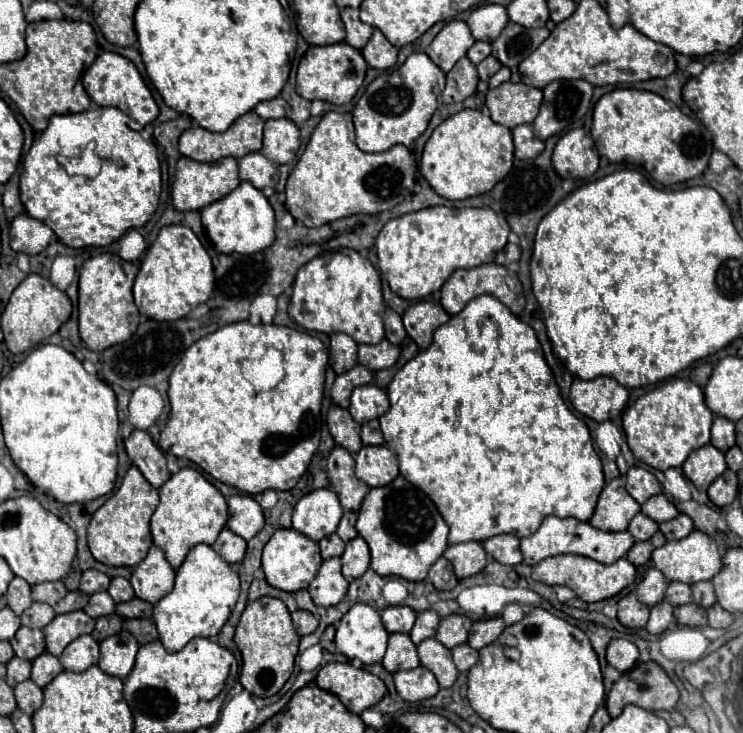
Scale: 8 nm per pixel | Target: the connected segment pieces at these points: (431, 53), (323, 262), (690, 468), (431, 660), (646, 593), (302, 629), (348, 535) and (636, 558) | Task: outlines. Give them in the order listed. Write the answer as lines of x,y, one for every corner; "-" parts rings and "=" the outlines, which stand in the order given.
450,21
442,27
426,53
444,73
448,73
456,65
456,61
466,55
474,41
476,39
470,35
466,21
=
354,249
328,251
300,267
288,305
290,319
308,331
322,331
328,335
346,333
356,343
372,345
384,339
384,311
380,275
372,263
=
704,445
688,455
682,471
700,491
706,491
710,483
726,471
724,453
718,451
714,445
=
426,639
418,645
418,657
420,657
420,663
430,669
440,687
452,687
456,677
458,677
458,669
452,661
452,653
450,649
446,649
440,641
436,639
=
650,567
644,575
644,579
636,585
636,597
640,603
652,607
662,601
666,587
668,587
668,581
662,575
662,571
658,571
656,567
=
294,611
292,621
294,621
298,635
310,635
318,627
318,619
310,611
=
346,511
344,513
344,517
342,517
340,525
338,525
338,531
336,531
342,541
350,541
350,539
358,537
358,531
354,527
356,525
356,519
358,519
358,515
354,511
=
650,541
634,543
634,547
628,551
626,559
628,559
632,565
636,565
636,567
638,567
638,565
644,565
644,563
650,559
652,551
654,551
654,547
652,547
652,543
650,543

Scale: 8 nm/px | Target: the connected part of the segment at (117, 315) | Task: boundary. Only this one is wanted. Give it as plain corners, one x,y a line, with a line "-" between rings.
102,253
84,261
78,285
78,329
82,341
92,351
104,351
128,341
138,327
138,307
132,299
132,285
138,263
126,263
120,255

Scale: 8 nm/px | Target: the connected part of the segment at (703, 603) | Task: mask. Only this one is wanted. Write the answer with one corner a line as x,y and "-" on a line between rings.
700,581
700,583
694,583
692,585
692,599
696,605
708,609
716,603
716,593
714,593
714,587
710,581

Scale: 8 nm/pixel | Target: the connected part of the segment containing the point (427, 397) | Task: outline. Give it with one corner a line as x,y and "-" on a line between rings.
480,295
472,299
446,325
438,327
438,331
434,333
434,343
426,351
420,351
394,375
392,383
388,385
388,399
390,399
390,411
380,417
386,447
390,447
390,451
398,455
400,475
412,485
416,485
418,489
422,489
434,501
434,505
438,507
438,511
442,513
444,521
450,527
450,535
448,535
450,543
466,543
466,541
480,543
502,533
514,533
516,537
526,537
526,535
532,535
540,527
542,519
548,515
574,517
582,521
588,521
592,517
598,495
604,487
604,473
602,473
600,457
594,451
590,431
586,423
574,417
574,413
564,405
560,389
544,359
544,353
536,339
534,329
522,323
516,315
512,315
512,311
492,295

